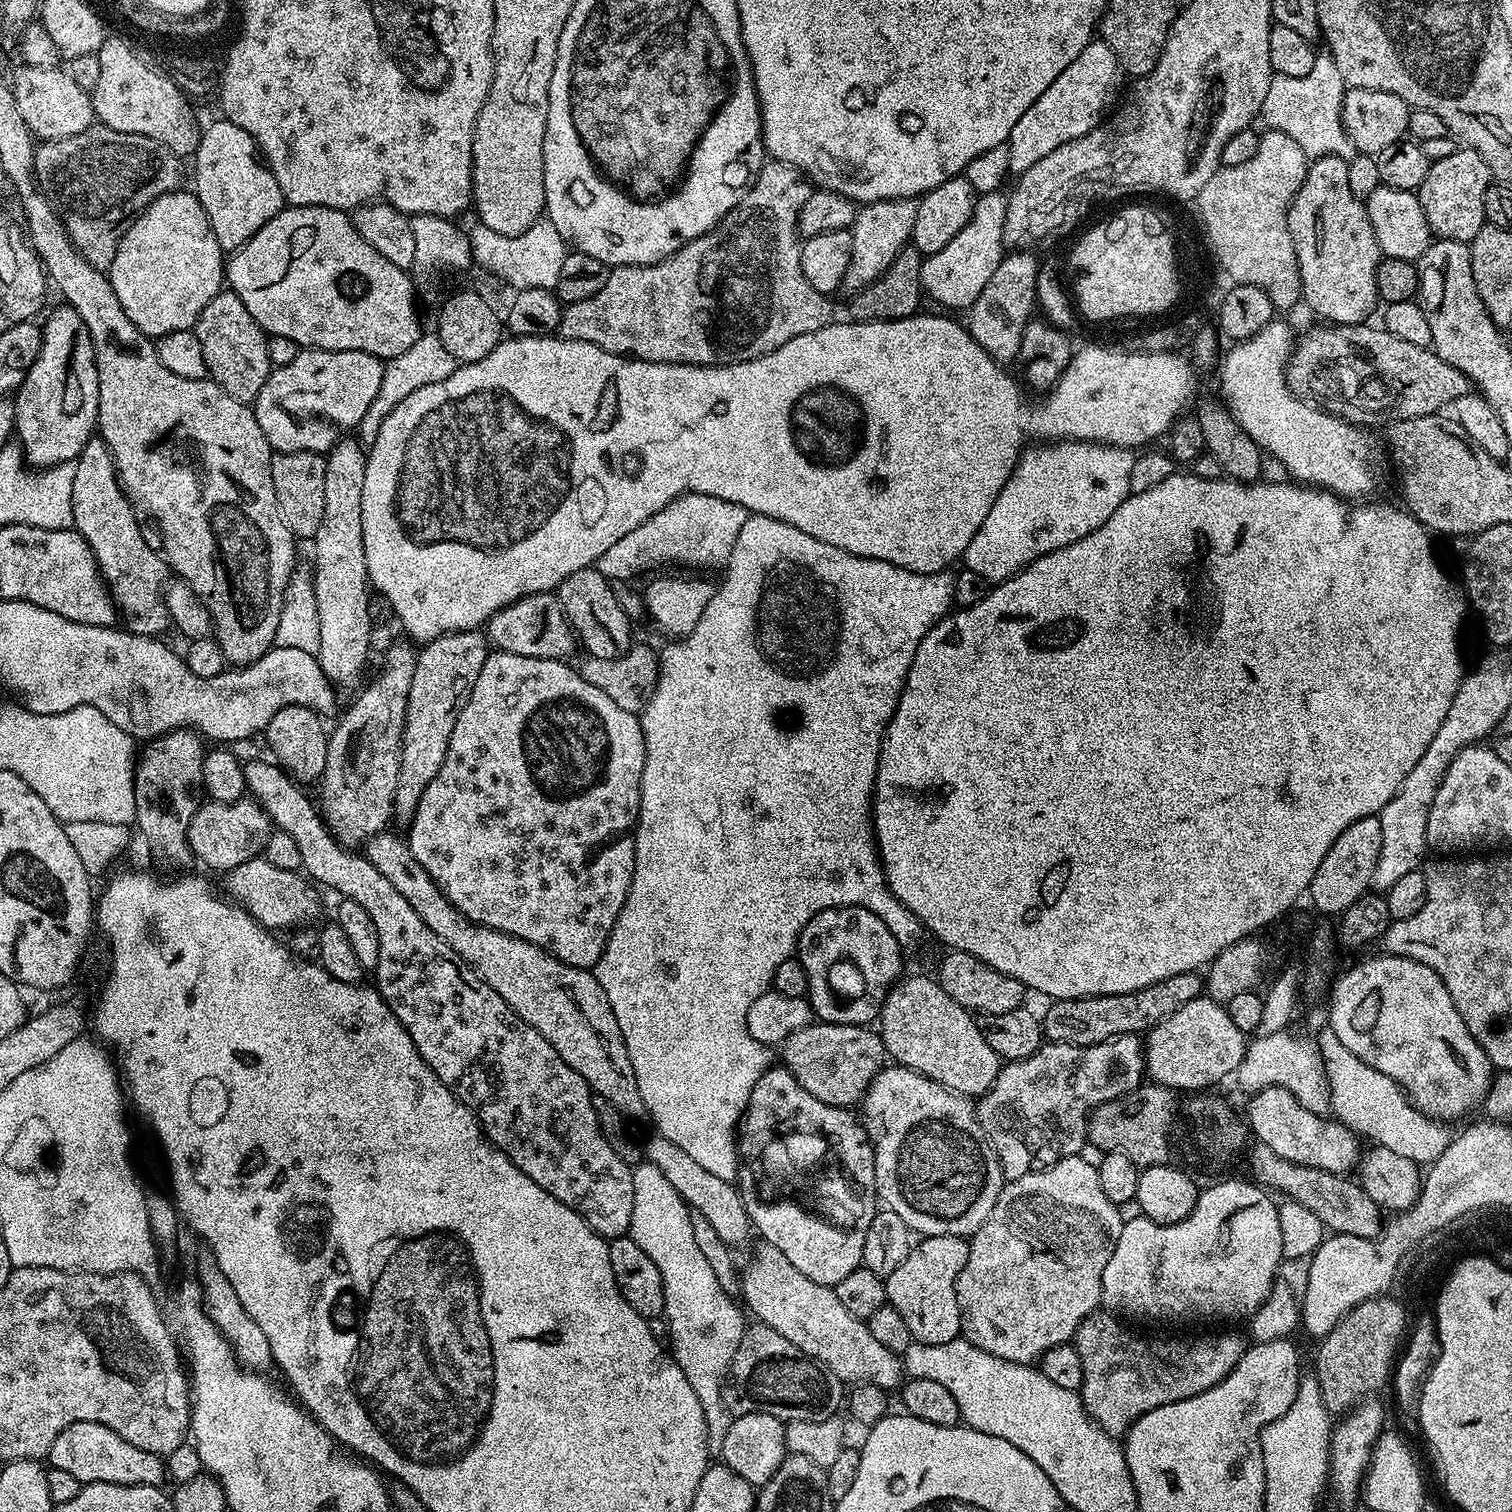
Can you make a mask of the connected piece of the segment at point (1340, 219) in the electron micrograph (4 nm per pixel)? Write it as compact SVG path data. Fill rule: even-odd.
M1317 156L1309 163L1306 178L1302 182L1300 189L1296 192L1296 196L1292 200L1292 205L1288 207L1288 225L1290 226L1290 238L1294 238L1294 254L1298 258L1298 266L1300 267L1300 290L1303 303L1305 305L1308 303L1324 319L1321 321L1331 322L1333 325L1365 323L1369 319L1368 315L1375 310L1376 304L1378 308L1376 271L1378 270L1382 257L1378 242L1374 238L1374 226L1370 226L1370 218L1368 217L1368 209L1365 201L1359 200L1354 194L1354 190L1350 190L1348 161L1337 156Z

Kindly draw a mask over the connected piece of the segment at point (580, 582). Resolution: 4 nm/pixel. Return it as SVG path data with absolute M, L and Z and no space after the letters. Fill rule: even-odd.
M595 566L583 568L560 583L558 589L560 605L568 618L568 624L576 633L581 649L594 658L614 658L628 651L634 643L633 621L619 605L612 584Z

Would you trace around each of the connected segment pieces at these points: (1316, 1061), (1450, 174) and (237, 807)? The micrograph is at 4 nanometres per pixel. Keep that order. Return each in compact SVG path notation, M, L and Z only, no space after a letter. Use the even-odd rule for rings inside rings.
M1285 1030L1278 1034L1255 1037L1245 1047L1242 1062L1236 1071L1236 1079L1251 1094L1262 1089L1282 1087L1295 1094L1296 1099L1304 1109L1319 1116L1331 1111L1329 1079L1326 1078L1325 1060L1321 1056L1315 1041Z
M1467 146L1450 154L1450 158L1431 161L1418 195L1433 237L1457 240L1463 244L1471 242L1486 223L1486 190L1491 183L1493 178L1486 162L1482 162L1480 155Z
M245 798L235 800L233 804L201 803L188 828L187 837L192 855L199 863L201 861L204 865L227 874L242 866L242 862L250 862L255 856L261 855L268 835L273 831L274 825L263 808L255 800Z

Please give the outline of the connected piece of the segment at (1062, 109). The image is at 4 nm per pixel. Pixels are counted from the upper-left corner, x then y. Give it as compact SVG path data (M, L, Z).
M1099 38L1093 39L1092 43L1086 46L1086 50L1082 50L1082 54L1078 54L1078 58L1074 58L1074 62L1070 62L1070 66L1066 66L1066 70L1062 70L1062 74L1058 74L1058 78L1054 78L1054 82L1048 87L1046 94L1042 94L1042 98L1038 98L1038 102L1034 102L1034 106L1030 106L1030 110L1026 110L1026 114L1022 114L1022 118L1018 118L1018 123L1015 124L1007 143L1010 154L1009 173L1019 174L1030 170L1030 166L1034 166L1034 162L1038 162L1038 158L1046 158L1046 154L1050 154L1050 150L1058 150L1058 146L1062 146L1074 138L1082 138L1086 134L1090 134L1090 130L1098 127L1100 121L1105 119L1109 109L1121 99L1120 76L1122 77L1122 69L1118 58L1112 55L1110 46L1106 46Z

